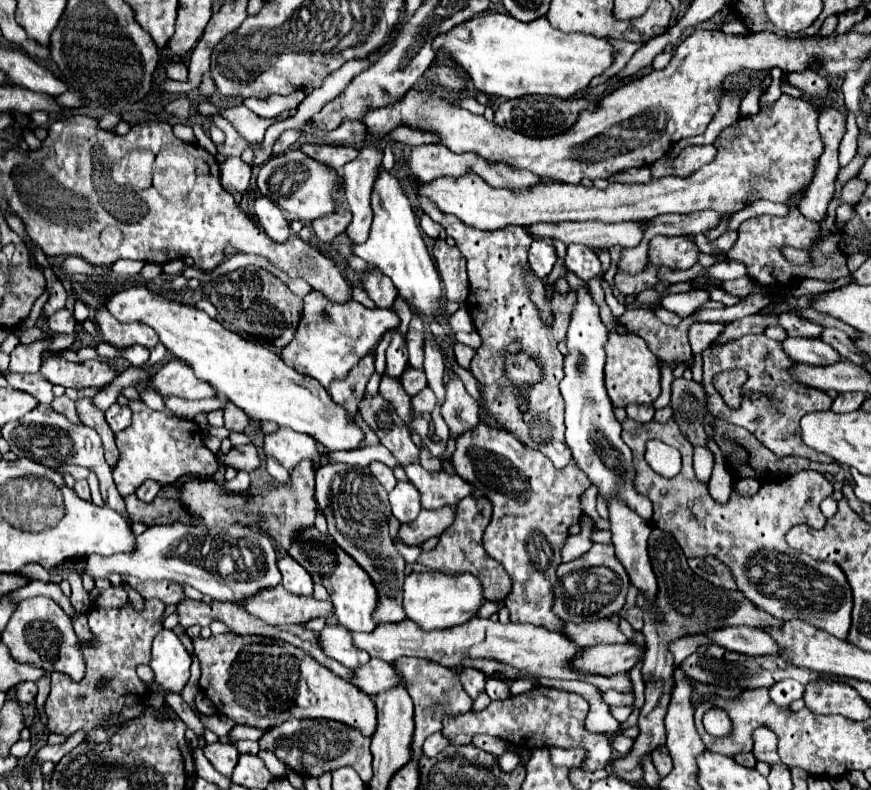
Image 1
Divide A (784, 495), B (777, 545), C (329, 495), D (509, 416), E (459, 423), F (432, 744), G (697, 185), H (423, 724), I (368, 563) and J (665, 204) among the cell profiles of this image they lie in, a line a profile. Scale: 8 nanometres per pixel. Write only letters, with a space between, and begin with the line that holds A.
A B
C I
D
E
F
G J
H

